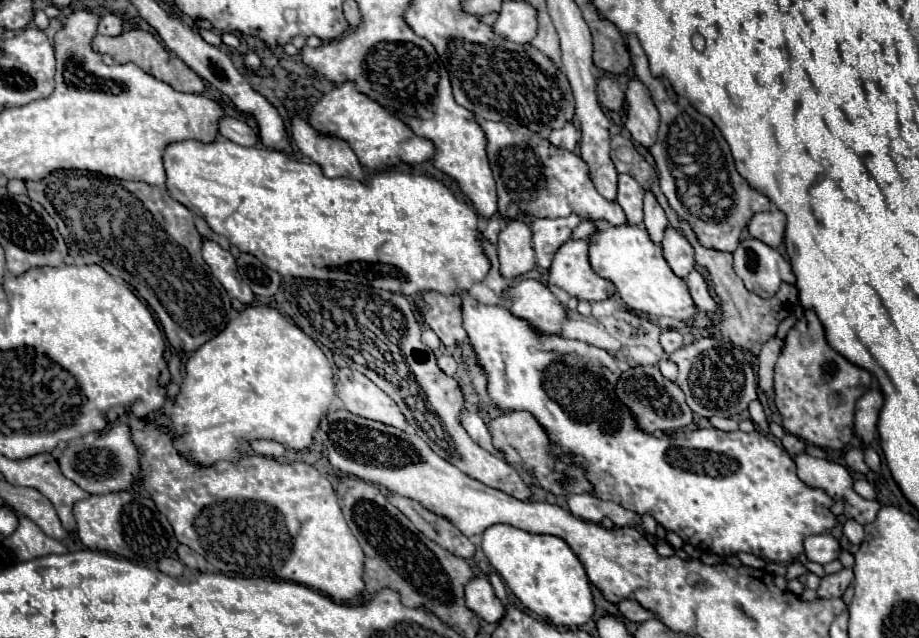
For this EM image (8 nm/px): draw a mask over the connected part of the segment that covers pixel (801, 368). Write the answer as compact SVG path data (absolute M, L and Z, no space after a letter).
M805 310L807 330L799 336L787 334L783 340L783 350L775 364L775 404L783 418L783 428L797 436L807 444L815 444L823 450L841 450L853 438L853 416L855 416L855 402L871 388L871 374L851 362L847 362L841 354L837 354L825 340L823 326L813 310Z

